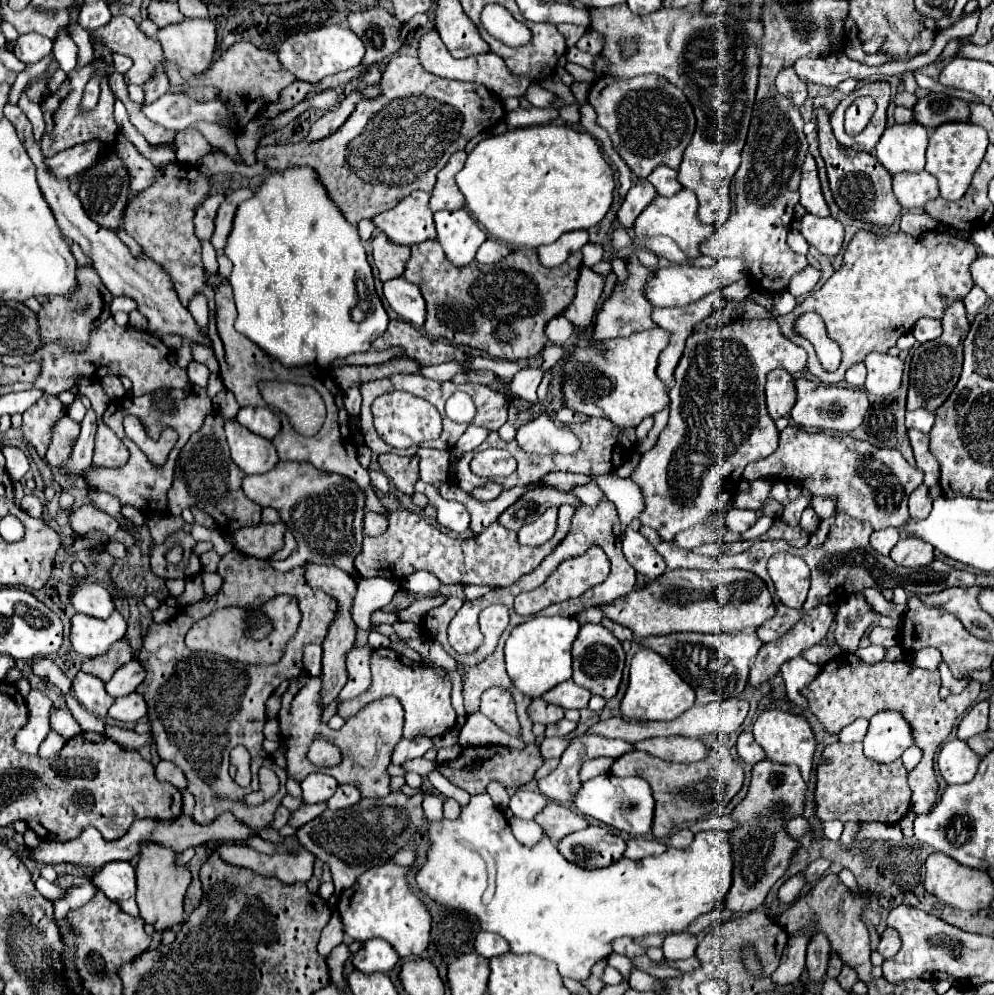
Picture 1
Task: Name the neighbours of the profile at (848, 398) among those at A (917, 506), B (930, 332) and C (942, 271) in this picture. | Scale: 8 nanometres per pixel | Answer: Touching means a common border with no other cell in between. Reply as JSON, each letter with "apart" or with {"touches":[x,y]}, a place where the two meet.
{"A":"apart","B":"apart","C":{"touches":[828,383]}}

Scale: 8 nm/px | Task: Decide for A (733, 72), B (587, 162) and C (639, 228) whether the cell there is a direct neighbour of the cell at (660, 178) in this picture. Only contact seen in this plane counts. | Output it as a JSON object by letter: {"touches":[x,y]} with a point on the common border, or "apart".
{"A":{"touches":[676,177]},"B":"apart","C":{"touches":[669,196]}}

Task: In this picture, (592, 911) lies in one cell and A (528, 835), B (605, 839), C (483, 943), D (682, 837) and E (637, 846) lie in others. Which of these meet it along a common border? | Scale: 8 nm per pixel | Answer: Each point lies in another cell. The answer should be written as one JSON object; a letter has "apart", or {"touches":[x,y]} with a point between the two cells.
{"A":{"touches":[519,840]},"B":{"touches":[580,865]},"C":{"touches":[500,936]},"D":{"touches":[682,847]},"E":{"touches":[644,857]}}

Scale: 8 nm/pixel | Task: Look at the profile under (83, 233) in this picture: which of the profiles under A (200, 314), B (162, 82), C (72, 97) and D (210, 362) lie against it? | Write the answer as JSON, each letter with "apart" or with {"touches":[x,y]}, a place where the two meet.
{"A":{"touches":[194,321]},"B":"apart","C":{"touches":[41,150]},"D":{"touches":[202,344]}}

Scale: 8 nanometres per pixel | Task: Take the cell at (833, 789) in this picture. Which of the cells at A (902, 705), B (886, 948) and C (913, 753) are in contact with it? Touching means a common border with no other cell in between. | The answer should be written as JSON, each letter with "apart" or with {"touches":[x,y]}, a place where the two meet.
{"A":{"touches":[910,790]},"B":"apart","C":{"touches":[903,765]}}

